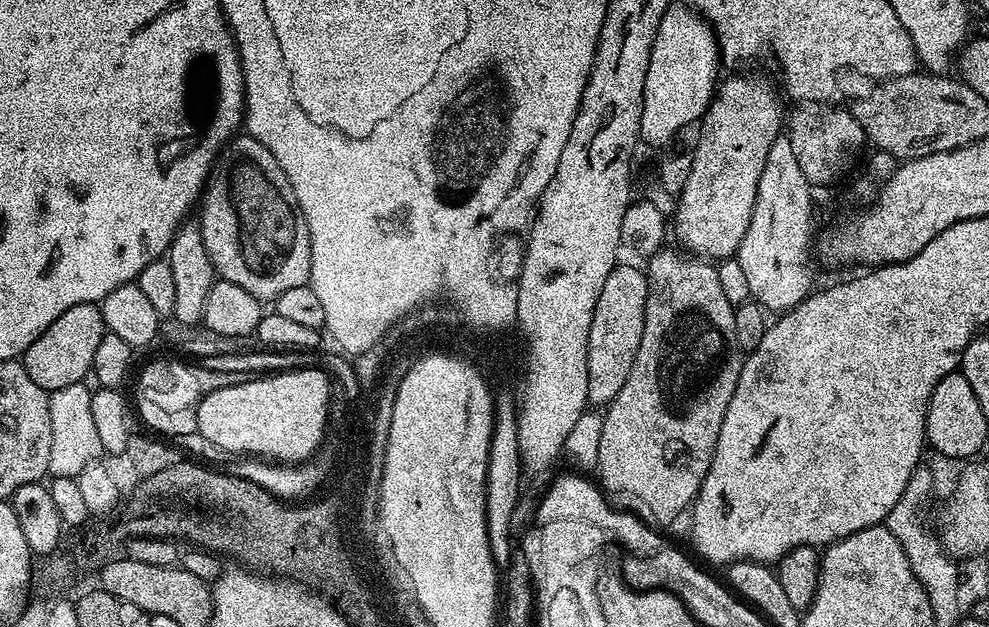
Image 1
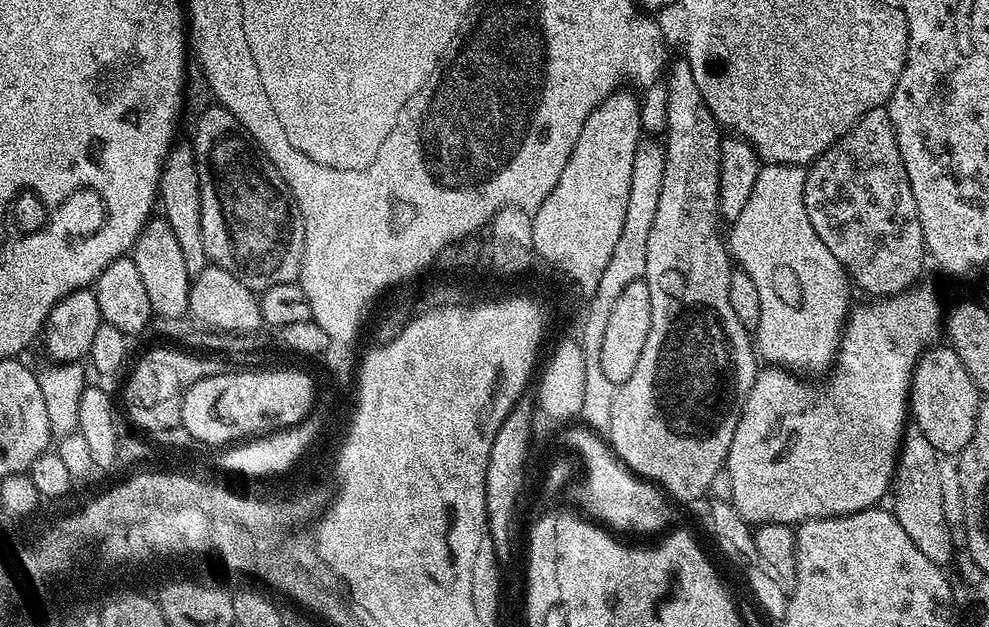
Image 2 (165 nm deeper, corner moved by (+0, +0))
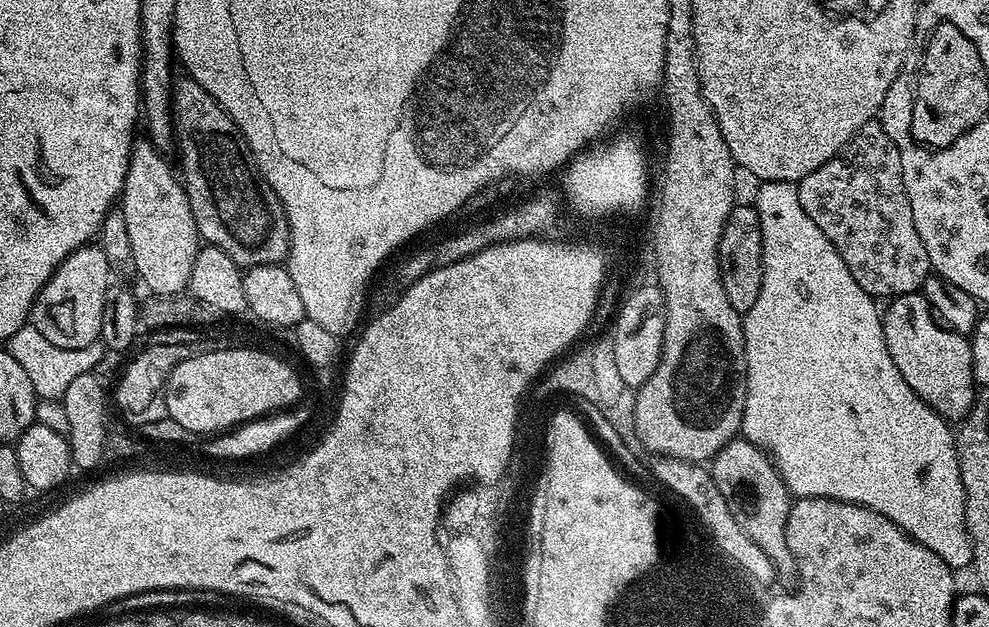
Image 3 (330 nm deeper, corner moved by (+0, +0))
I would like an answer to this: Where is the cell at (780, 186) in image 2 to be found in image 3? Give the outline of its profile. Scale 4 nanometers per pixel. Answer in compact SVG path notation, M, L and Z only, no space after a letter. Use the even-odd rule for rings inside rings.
M769 180L761 183L759 187L754 207L762 234L764 273L758 302L754 302L754 306L750 306L750 310L742 316L745 390L740 432L743 439L749 440L757 448L763 448L768 453L793 497L817 496L866 506L882 514L882 518L888 518L890 522L897 524L908 537L926 546L926 550L934 550L934 554L938 554L938 558L942 558L942 562L946 562L949 568L967 569L972 562L972 544L968 540L968 527L964 521L964 487L960 477L960 463L956 457L954 432L953 429L948 429L951 428L949 421L939 416L929 404L922 402L922 398L918 398L918 394L914 394L914 390L906 386L906 378L898 374L898 366L894 366L894 358L890 358L890 350L886 350L884 322L881 309L876 309L877 301L866 290L862 290L858 282L854 282L854 274L850 274L846 262L842 262L830 238L826 238L826 234L822 234L822 230L814 226L814 218L810 218L810 214L802 210L796 184Z

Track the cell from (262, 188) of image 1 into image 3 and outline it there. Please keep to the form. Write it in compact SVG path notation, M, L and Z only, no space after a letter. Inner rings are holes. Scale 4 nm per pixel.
M184 74L181 77L172 85L172 131L178 148L180 144L179 171L201 241L218 250L226 250L226 254L230 254L244 270L267 264L283 265L290 250L290 226L278 194L274 194L272 187L260 176L243 134L226 110L222 110L222 106L218 106L218 102L214 102L214 98L210 98L191 76Z

